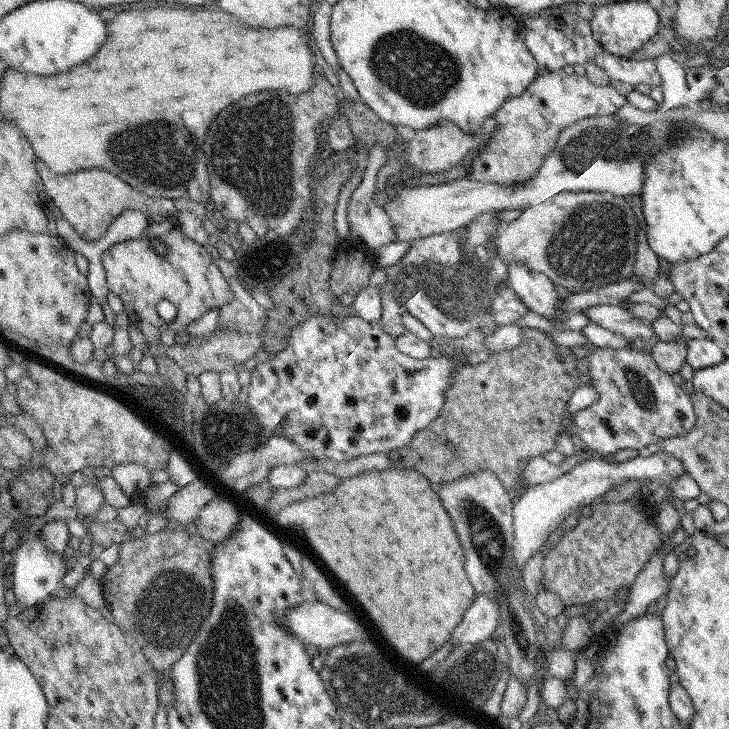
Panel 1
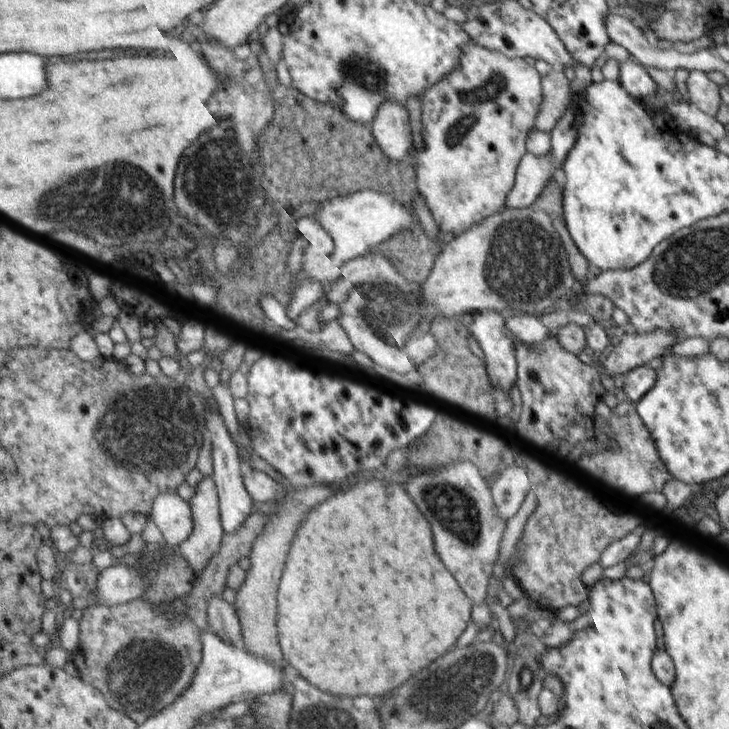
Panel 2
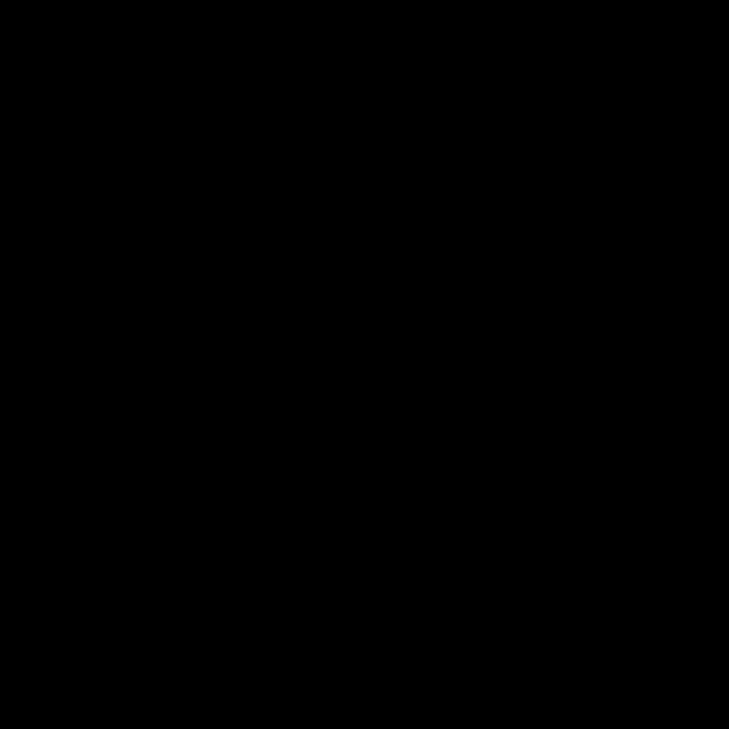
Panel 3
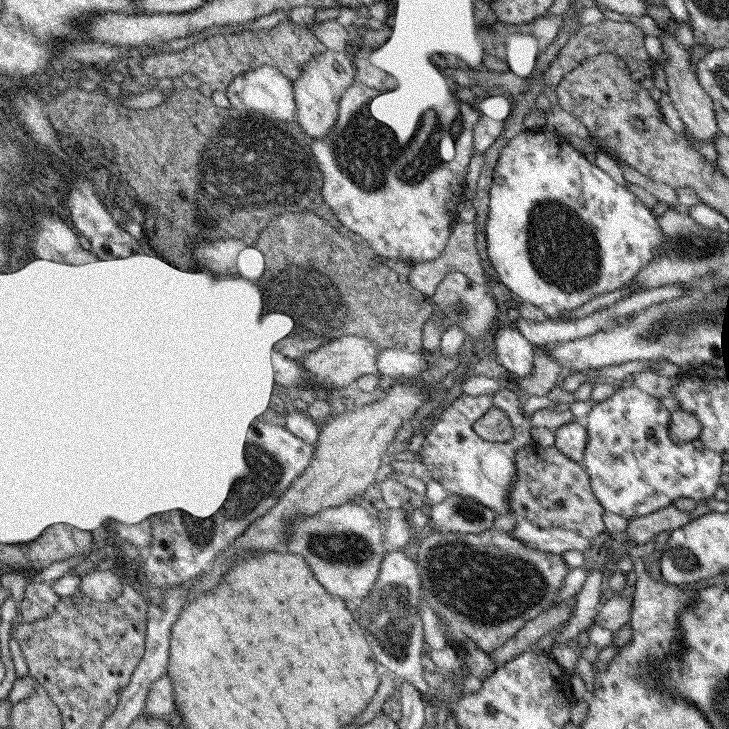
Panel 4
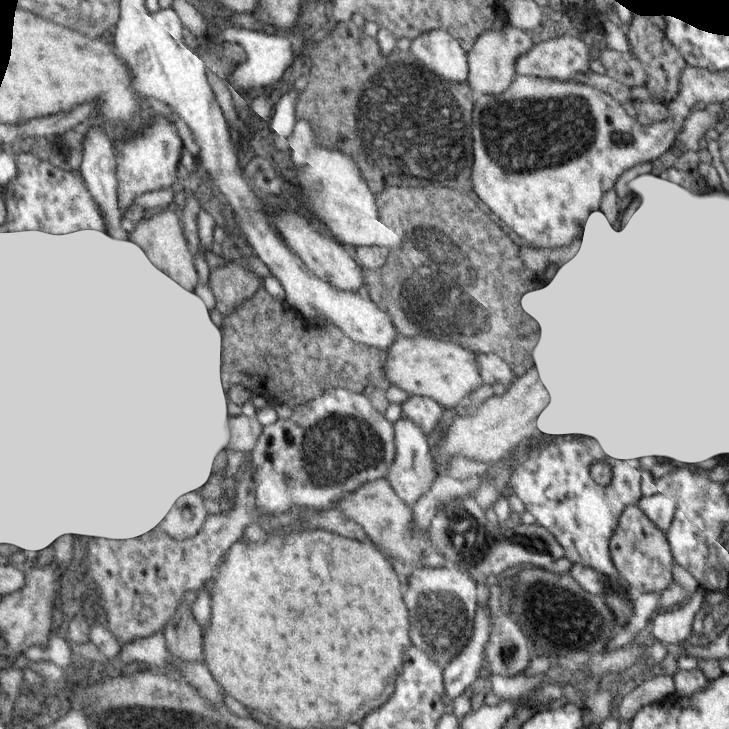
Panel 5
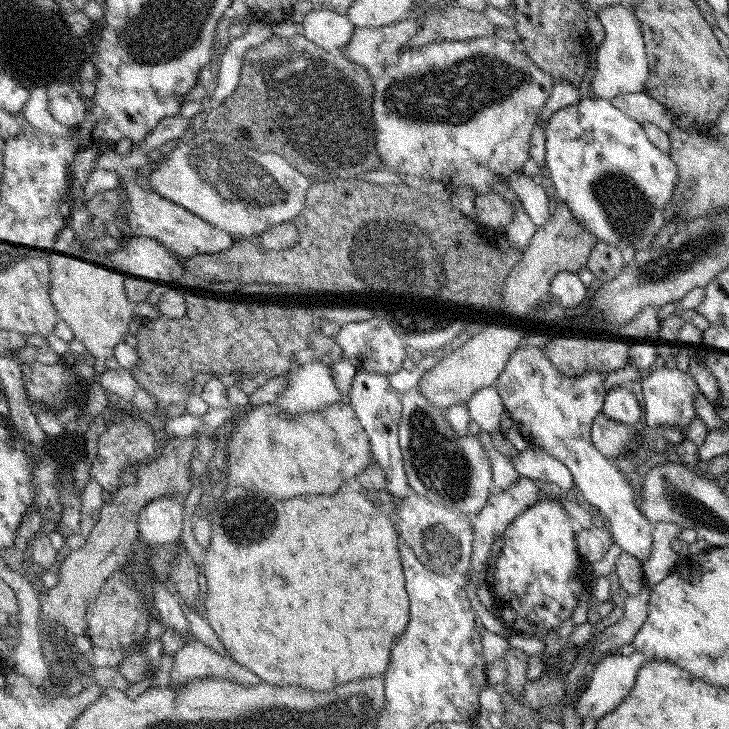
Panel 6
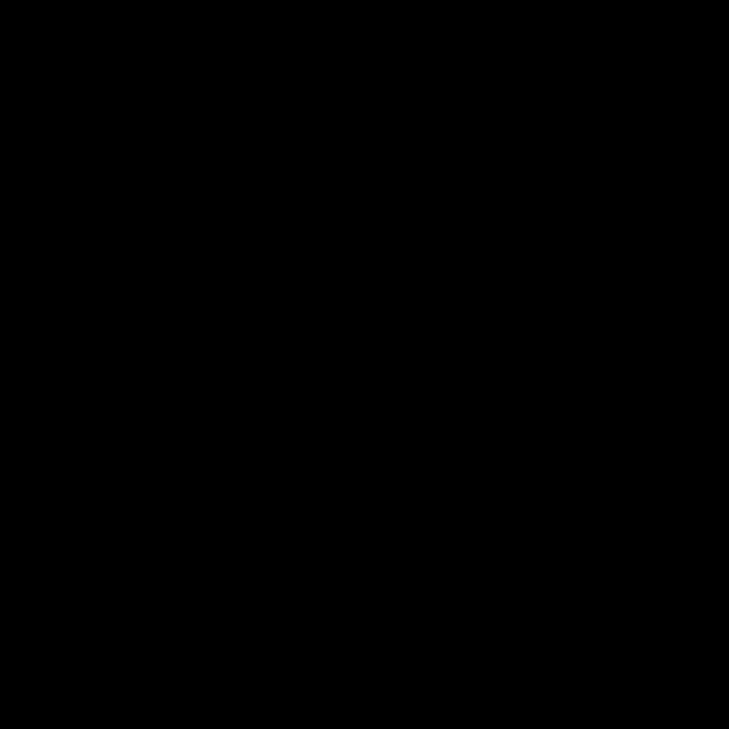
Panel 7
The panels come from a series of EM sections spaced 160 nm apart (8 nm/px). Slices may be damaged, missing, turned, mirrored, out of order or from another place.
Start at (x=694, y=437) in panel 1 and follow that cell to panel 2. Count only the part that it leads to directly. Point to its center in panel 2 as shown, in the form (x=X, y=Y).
(x=632, y=466)

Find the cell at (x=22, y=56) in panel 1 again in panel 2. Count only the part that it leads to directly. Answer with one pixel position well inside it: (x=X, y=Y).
(x=16, y=76)

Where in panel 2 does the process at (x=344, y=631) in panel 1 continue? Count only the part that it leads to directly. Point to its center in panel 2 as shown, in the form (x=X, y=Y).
(x=230, y=674)

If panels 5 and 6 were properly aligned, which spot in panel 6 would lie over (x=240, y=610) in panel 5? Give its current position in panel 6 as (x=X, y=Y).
(x=248, y=587)

